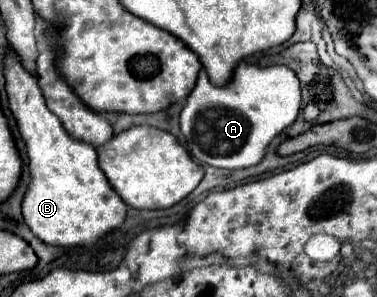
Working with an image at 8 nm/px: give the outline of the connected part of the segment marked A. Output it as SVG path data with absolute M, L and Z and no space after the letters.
M240 63L234 71L232 83L224 87L216 87L208 81L206 71L202 69L198 75L198 83L194 91L188 95L186 105L180 113L180 129L186 139L186 145L194 159L200 163L220 167L220 169L246 169L258 165L272 139L282 133L288 125L294 123L294 119L300 113L300 81L292 73L292 69L284 65L272 65L272 67L256 67L248 63Z

